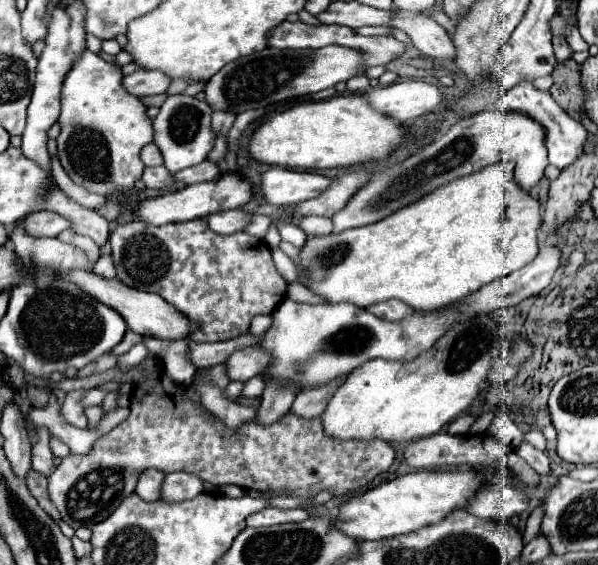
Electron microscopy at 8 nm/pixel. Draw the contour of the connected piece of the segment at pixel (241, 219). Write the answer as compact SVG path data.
M227 210L227 212L209 214L205 218L205 222L217 234L233 234L233 232L243 230L247 226L249 218L251 218L251 214L245 214L243 210Z

